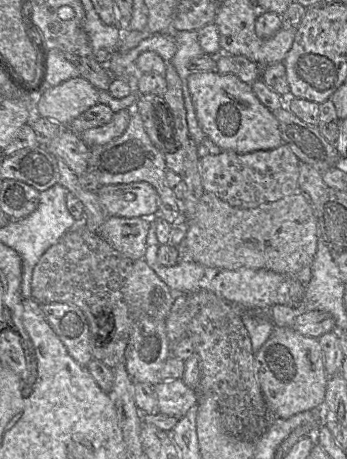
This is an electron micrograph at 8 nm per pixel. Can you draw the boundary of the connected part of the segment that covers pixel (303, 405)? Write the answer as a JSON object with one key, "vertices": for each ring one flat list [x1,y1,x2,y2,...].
{"vertices":[[274,305,269,310,273,331,268,340,255,353,256,377,270,411,275,417,288,419,309,411,325,401,328,375,325,371,323,351,317,338,303,336,293,329,299,311,288,305]]}

